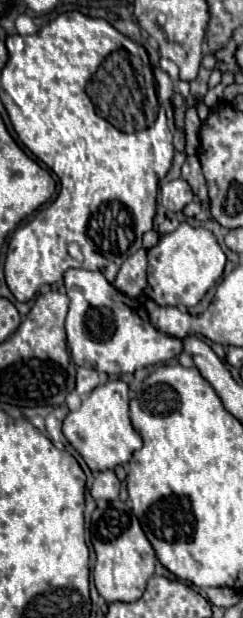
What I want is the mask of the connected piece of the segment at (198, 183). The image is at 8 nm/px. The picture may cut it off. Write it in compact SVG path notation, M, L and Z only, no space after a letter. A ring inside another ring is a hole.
M188 156L184 166L182 166L182 178L190 184L194 198L198 202L206 202L208 200L208 190L206 190L206 180L202 176L202 168L200 168L200 160L198 156Z

